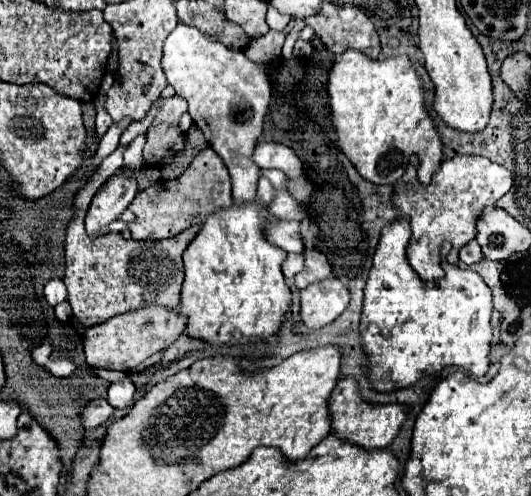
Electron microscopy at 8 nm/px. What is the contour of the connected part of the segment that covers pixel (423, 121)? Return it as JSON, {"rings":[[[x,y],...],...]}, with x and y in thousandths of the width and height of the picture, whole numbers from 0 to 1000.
{"rings":[[[652,101],[629,125],[629,137],[618,153],[618,194],[625,218],[625,242],[637,270],[637,294],[644,306],[667,327],[670,343],[682,359],[704,371],[742,371],[757,359],[761,343],[768,339],[772,315],[787,310],[791,335],[787,361],[795,371],[810,371],[814,355],[829,343],[832,315],[836,315],[836,286],[829,278],[829,262],[821,258],[817,238],[806,230],[798,198],[802,177],[780,137],[780,125],[768,113],[742,113],[719,121],[697,121],[689,109],[674,101]]]}

